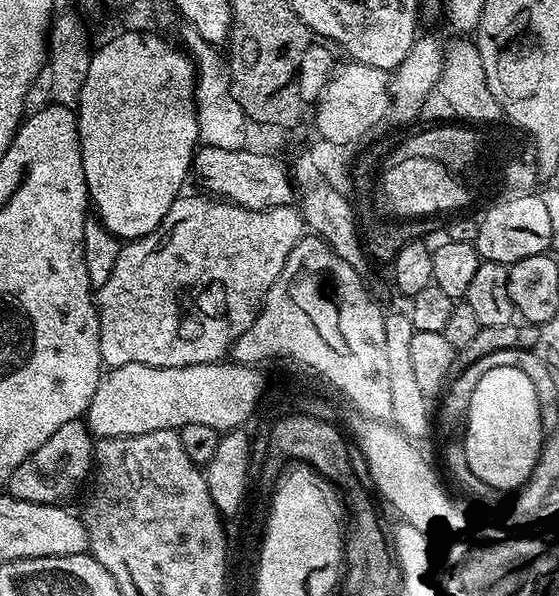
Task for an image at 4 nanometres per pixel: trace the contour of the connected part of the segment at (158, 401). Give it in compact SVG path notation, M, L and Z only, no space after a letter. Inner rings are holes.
M149 362L147 364L127 364L126 366L118 366L117 368L108 368L106 374L101 375L98 382L98 390L94 390L94 398L90 398L90 406L86 413L86 423L89 432L93 437L103 438L106 436L137 436L138 434L150 434L154 430L179 430L197 424L198 426L210 426L217 432L224 434L229 430L236 430L241 427L240 424L260 403L265 399L262 394L261 387L266 381L265 374L259 367L248 368L244 364L235 362L213 362L211 364L174 364L169 363L168 368L159 368L159 363Z

